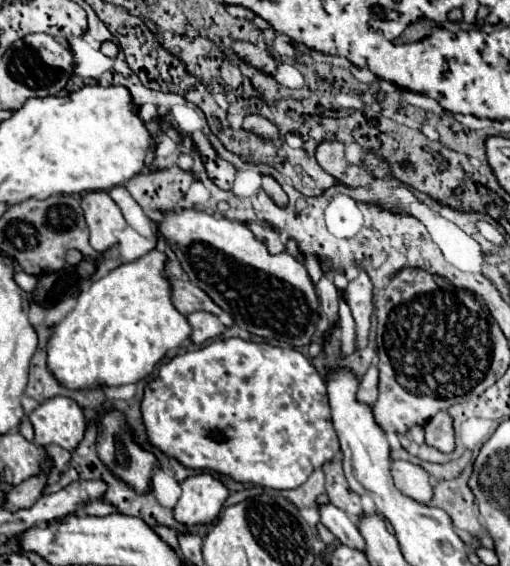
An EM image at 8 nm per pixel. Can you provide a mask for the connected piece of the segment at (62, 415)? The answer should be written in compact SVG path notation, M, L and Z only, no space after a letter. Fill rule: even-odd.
M51 397L33 409L27 419L35 429L37 445L59 445L73 451L85 435L83 409L69 397Z

